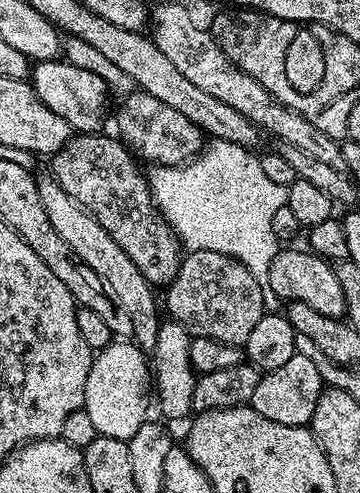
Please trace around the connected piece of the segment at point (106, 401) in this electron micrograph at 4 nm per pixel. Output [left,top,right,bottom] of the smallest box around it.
[84,340,150,441]

